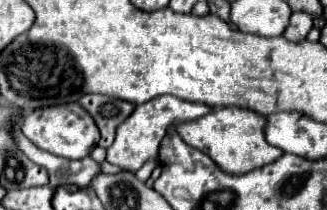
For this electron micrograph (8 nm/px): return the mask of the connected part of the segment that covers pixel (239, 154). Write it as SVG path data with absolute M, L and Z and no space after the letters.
M225 107L225 109L215 109L213 113L201 119L177 125L177 133L187 145L209 155L219 165L221 171L229 175L243 175L259 167L265 167L267 163L273 163L283 155L279 147L273 147L265 141L263 125L265 117L255 111L247 111L243 107Z

